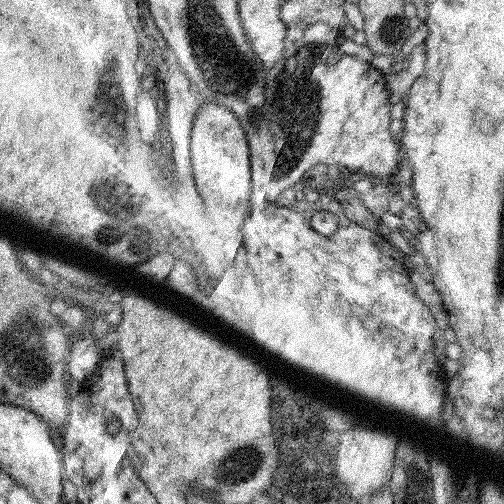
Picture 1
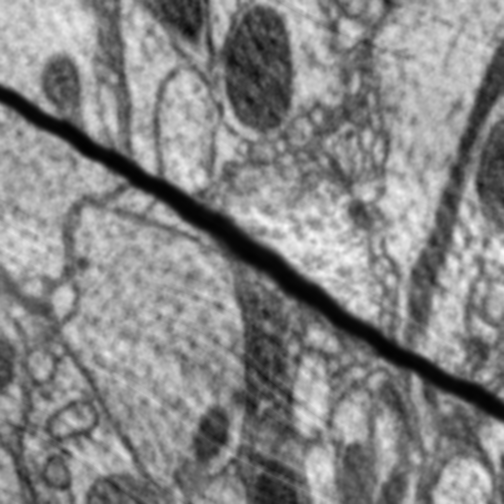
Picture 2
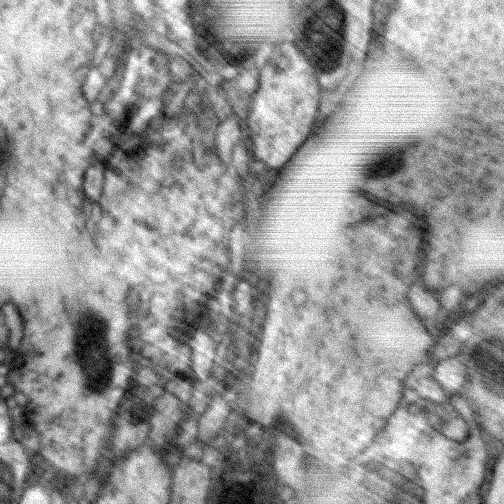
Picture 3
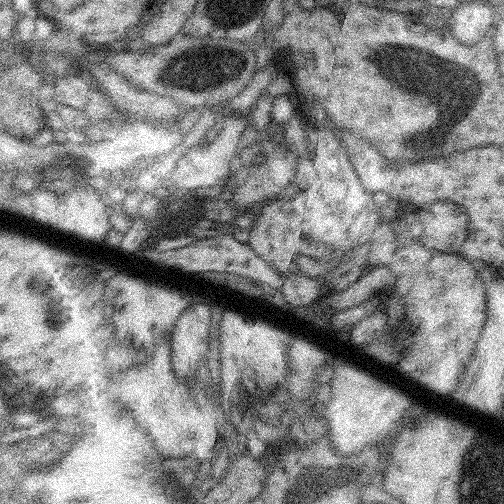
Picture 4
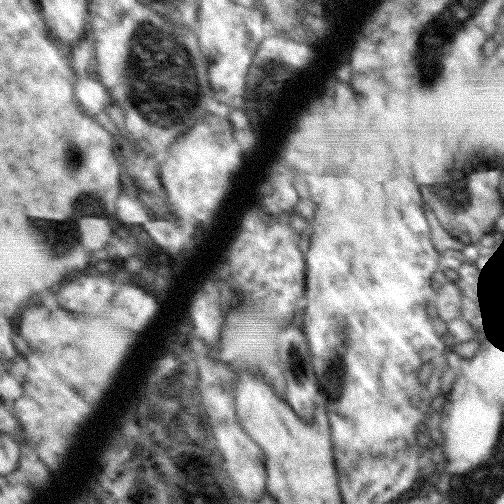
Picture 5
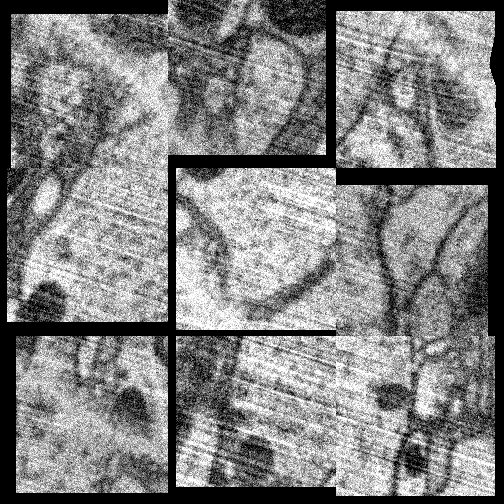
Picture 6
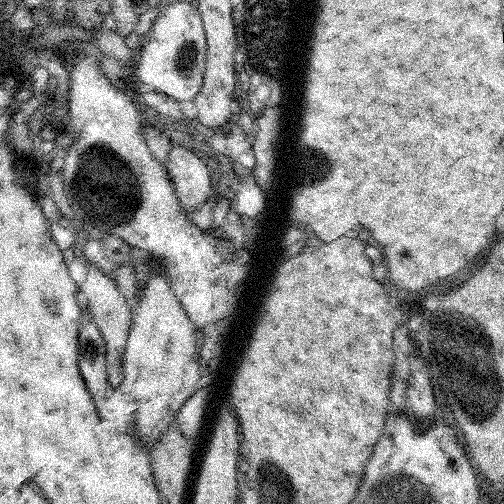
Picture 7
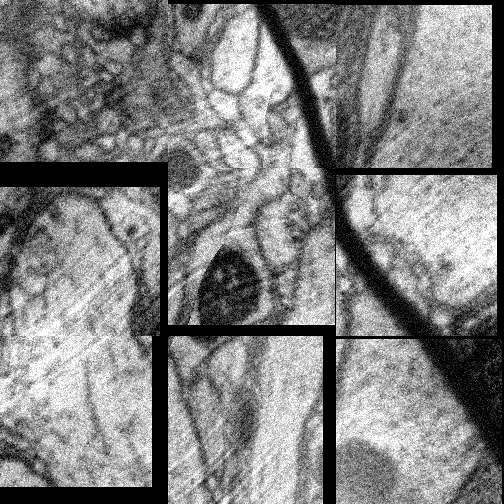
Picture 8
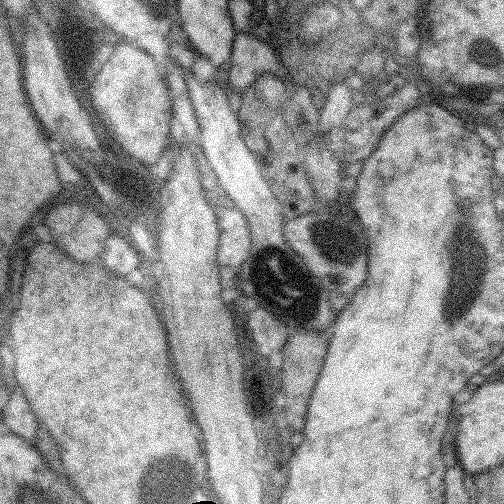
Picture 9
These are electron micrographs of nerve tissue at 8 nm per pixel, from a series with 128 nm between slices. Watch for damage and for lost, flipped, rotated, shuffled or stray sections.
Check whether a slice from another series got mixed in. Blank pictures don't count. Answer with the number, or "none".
4

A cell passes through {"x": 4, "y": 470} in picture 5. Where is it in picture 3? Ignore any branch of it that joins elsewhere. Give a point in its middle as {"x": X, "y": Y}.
{"x": 450, "y": 375}

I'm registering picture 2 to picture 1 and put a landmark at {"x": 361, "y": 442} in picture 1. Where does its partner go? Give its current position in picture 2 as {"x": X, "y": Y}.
{"x": 309, "y": 405}

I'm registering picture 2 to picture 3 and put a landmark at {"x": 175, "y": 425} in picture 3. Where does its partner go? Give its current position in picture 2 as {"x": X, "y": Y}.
{"x": 346, "y": 379}

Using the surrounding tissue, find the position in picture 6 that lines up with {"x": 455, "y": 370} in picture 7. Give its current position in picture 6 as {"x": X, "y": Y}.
{"x": 442, "y": 88}

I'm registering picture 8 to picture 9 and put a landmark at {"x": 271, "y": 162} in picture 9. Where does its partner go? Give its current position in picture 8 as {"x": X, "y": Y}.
{"x": 211, "y": 193}

